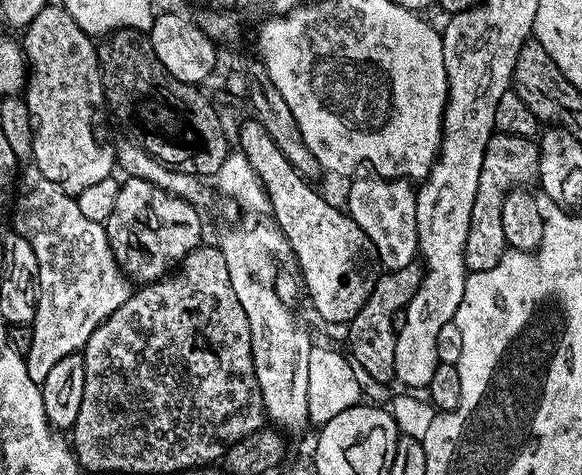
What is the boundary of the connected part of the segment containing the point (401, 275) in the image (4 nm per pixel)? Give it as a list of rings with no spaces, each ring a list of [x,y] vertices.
[[[416,266],[396,271],[385,271],[377,279],[374,290],[370,294],[370,298],[366,298],[362,310],[358,310],[355,318],[349,320],[346,325],[349,348],[347,351],[350,353],[355,367],[364,376],[366,374],[370,379],[377,380],[380,384],[392,384],[396,379],[394,346],[397,330],[393,327],[392,317],[398,310],[408,308],[416,293],[416,287],[420,284],[421,275],[421,269]]]

